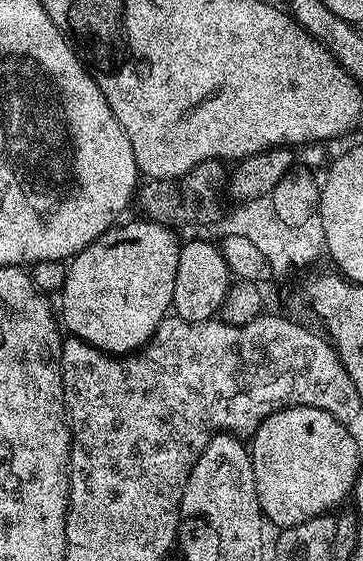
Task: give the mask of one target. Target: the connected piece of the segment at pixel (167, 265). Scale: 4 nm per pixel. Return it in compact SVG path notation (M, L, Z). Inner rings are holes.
M143 221L144 223L124 223L113 226L111 229L98 236L90 246L80 251L71 262L68 263L68 276L64 282L64 290L59 292L60 307L64 310L64 319L62 315L62 323L65 328L69 327L71 334L77 339L81 339L84 343L89 343L91 347L96 347L99 351L107 351L109 355L123 357L133 354L140 350L145 343L149 343L152 334L158 329L158 325L169 314L172 306L172 298L174 297L174 277L178 273L178 257L180 256L181 244L176 243L176 239L171 230L162 226L160 223L151 221Z

